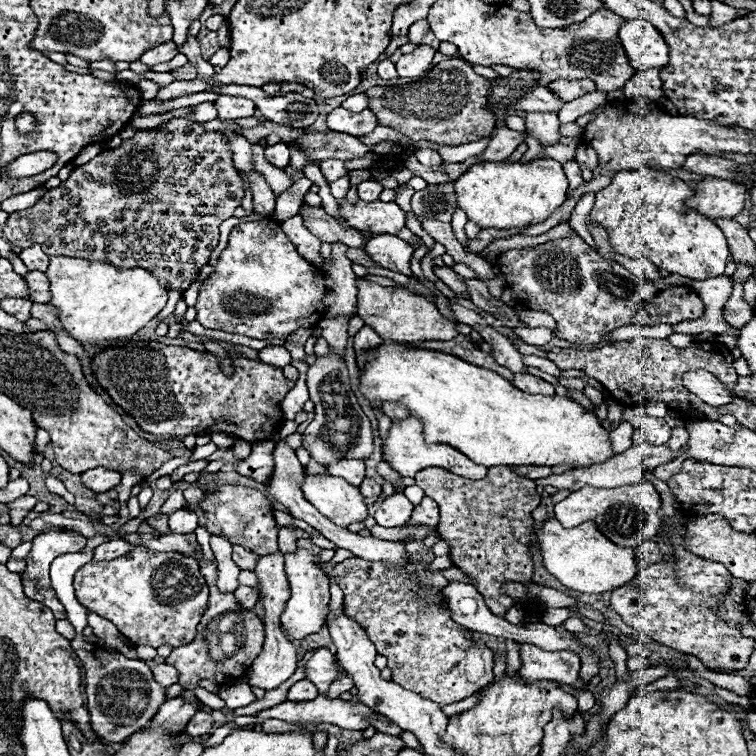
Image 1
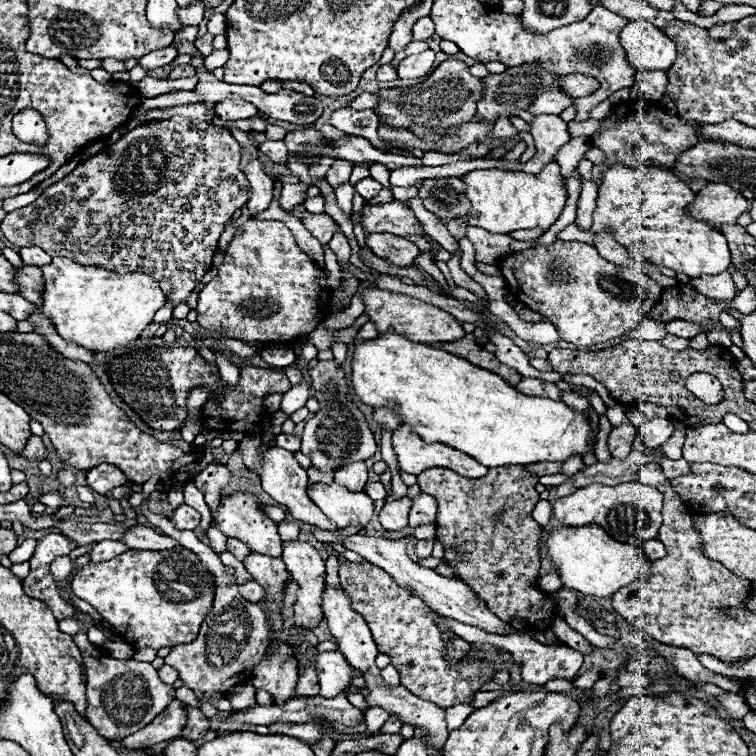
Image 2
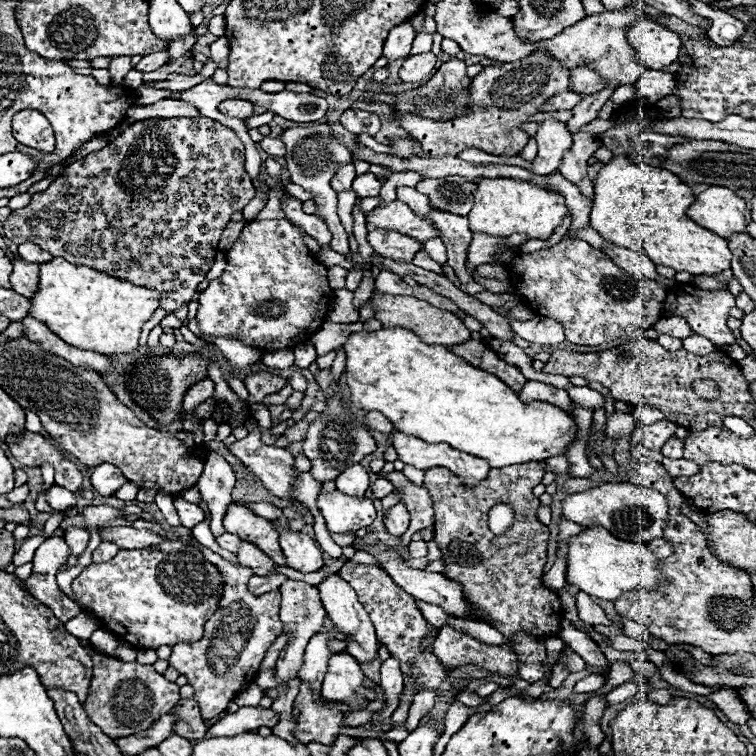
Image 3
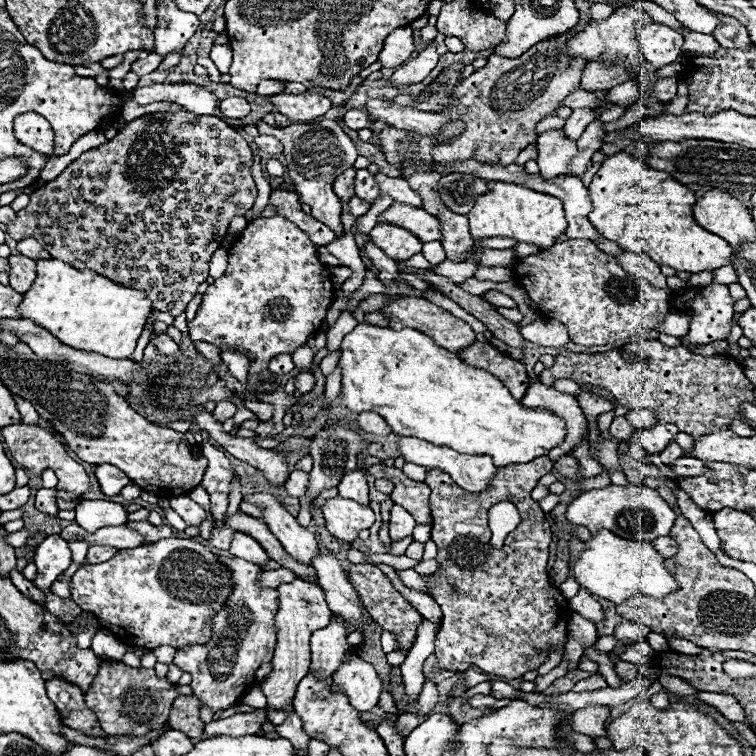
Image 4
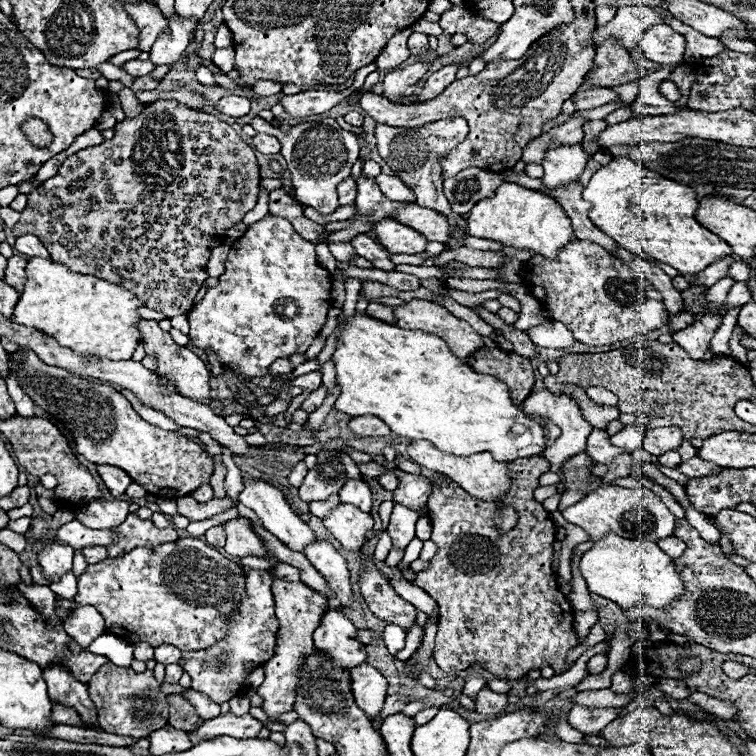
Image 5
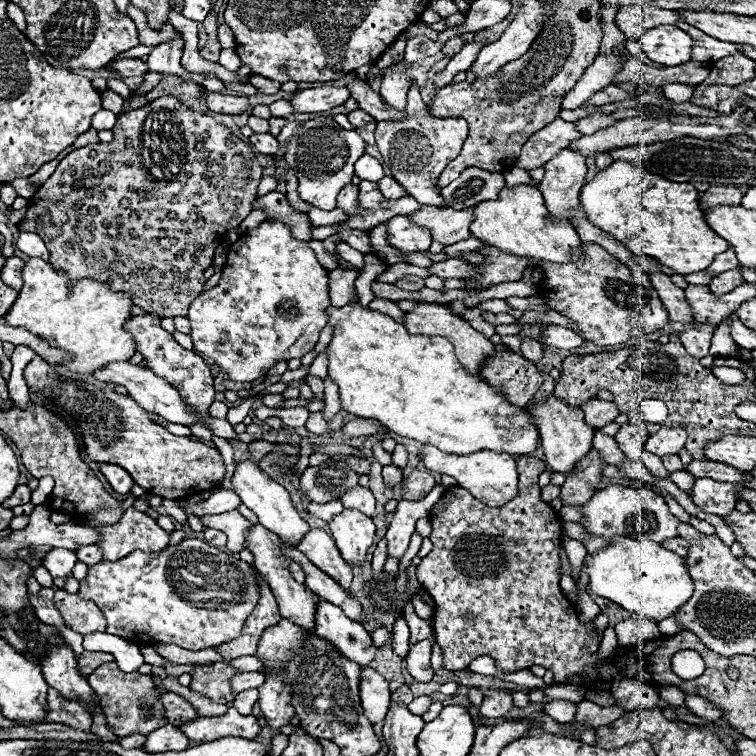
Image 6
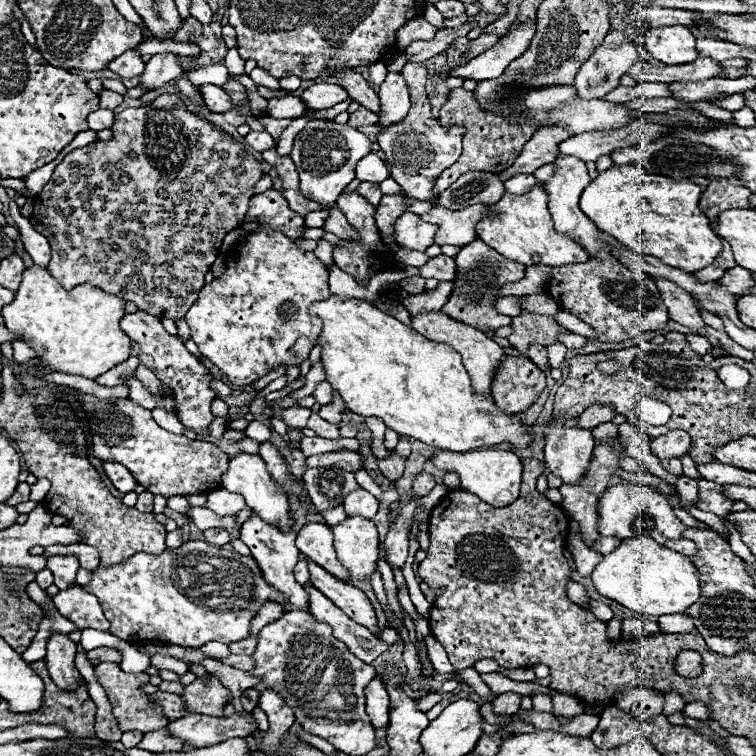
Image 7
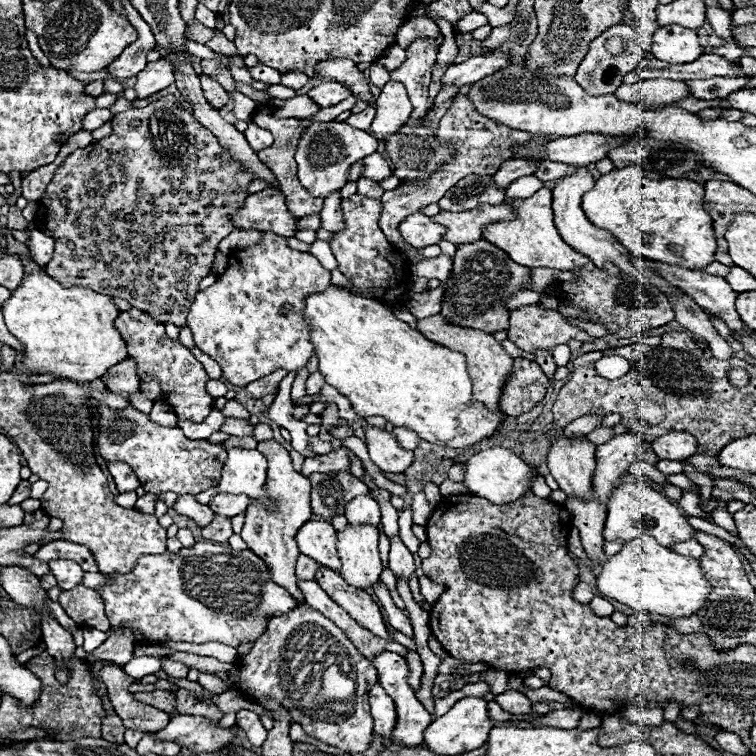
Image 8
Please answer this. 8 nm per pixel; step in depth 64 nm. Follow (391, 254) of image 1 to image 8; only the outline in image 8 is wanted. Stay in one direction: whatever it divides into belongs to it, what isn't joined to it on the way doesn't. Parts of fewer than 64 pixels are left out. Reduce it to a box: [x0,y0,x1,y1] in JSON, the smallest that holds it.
[398,212,444,248]

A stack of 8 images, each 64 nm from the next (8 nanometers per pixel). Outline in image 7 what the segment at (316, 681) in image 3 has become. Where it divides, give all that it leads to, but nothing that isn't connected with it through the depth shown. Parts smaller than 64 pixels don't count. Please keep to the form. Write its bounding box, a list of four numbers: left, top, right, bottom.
[306,584,390,664]

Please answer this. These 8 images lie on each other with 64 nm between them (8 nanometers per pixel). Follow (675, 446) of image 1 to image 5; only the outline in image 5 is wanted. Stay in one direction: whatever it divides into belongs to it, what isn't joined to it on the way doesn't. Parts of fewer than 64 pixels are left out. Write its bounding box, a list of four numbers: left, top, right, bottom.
[660,450,682,468]

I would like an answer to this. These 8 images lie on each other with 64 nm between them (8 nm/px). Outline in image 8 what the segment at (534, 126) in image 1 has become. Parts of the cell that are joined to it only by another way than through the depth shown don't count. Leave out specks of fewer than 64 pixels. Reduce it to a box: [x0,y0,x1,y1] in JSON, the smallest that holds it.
[552,166,670,294]

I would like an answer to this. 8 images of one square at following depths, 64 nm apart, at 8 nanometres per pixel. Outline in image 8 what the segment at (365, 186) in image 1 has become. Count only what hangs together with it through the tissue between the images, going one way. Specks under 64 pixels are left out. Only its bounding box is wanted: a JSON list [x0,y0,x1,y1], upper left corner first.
[358,178,384,200]

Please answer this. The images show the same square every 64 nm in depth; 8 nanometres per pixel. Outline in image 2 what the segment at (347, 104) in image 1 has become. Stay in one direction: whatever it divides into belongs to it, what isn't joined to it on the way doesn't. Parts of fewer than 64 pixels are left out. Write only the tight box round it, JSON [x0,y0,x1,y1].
[349,92,378,110]

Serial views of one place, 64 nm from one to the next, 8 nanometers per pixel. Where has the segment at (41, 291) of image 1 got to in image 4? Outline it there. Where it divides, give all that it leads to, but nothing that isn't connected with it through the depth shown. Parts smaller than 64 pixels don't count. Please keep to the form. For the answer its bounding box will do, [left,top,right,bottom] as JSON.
[10,256,36,294]

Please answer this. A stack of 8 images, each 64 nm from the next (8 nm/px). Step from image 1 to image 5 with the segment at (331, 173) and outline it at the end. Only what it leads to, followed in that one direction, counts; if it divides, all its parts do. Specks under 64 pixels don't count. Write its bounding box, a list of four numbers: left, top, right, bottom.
[338,176,356,206]

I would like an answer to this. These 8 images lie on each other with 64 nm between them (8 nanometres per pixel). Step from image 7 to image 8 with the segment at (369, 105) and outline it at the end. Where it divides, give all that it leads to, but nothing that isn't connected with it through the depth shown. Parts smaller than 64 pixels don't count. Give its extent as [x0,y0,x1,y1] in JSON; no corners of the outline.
[316,58,374,106]

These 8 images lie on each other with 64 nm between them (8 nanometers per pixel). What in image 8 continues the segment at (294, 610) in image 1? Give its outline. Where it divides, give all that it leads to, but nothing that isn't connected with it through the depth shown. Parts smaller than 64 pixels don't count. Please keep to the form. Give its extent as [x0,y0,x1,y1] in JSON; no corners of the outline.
[195,448,270,505]

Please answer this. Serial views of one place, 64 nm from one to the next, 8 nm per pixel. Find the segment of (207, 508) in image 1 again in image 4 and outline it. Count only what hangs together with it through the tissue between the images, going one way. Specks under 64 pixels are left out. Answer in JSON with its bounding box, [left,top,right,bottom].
[226,510,314,576]

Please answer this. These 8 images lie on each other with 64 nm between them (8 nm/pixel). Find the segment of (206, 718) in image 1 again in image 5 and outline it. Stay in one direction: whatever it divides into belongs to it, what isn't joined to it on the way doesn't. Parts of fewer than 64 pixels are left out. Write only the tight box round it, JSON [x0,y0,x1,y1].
[168,694,204,732]

